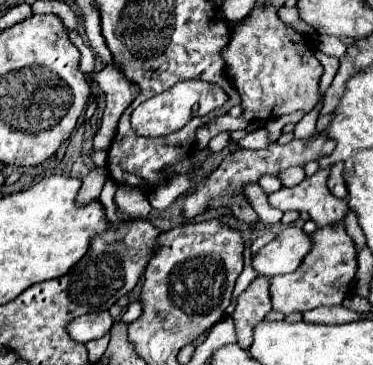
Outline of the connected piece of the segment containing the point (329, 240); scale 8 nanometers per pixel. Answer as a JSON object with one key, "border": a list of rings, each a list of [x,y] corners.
{"border":[[[336,222],[332,226],[318,228],[312,234],[314,246],[310,254],[302,260],[302,264],[290,272],[290,274],[280,274],[274,276],[270,282],[272,288],[272,306],[274,310],[282,312],[284,316],[292,312],[306,312],[316,306],[332,306],[332,304],[342,304],[346,294],[350,292],[350,286],[356,276],[356,246],[354,240],[346,234],[344,222]]]}

